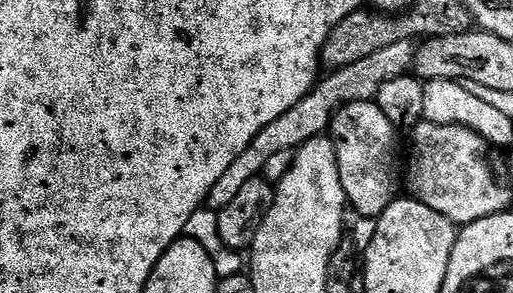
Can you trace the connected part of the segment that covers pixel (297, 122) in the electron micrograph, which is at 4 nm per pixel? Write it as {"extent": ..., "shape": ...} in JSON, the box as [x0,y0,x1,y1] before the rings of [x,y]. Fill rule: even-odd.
{"extent":[205,40,416,212],"shape":[[[401,40],[397,44],[389,44],[389,48],[381,48],[381,52],[373,52],[373,56],[365,56],[365,60],[357,60],[357,64],[330,71],[326,75],[328,78],[324,77],[311,93],[304,96],[296,106],[289,108],[285,116],[277,116],[273,124],[257,132],[249,148],[245,148],[245,152],[241,152],[241,156],[237,156],[237,160],[229,164],[229,169],[221,175],[221,180],[213,184],[205,203],[206,209],[209,208],[212,212],[223,210],[225,204],[230,204],[237,197],[237,192],[241,192],[244,184],[249,184],[249,180],[260,177],[266,171],[270,158],[277,152],[296,151],[310,138],[326,135],[331,119],[343,106],[374,100],[377,92],[381,92],[381,88],[389,84],[389,80],[397,80],[414,67],[416,49],[414,41]]]}

